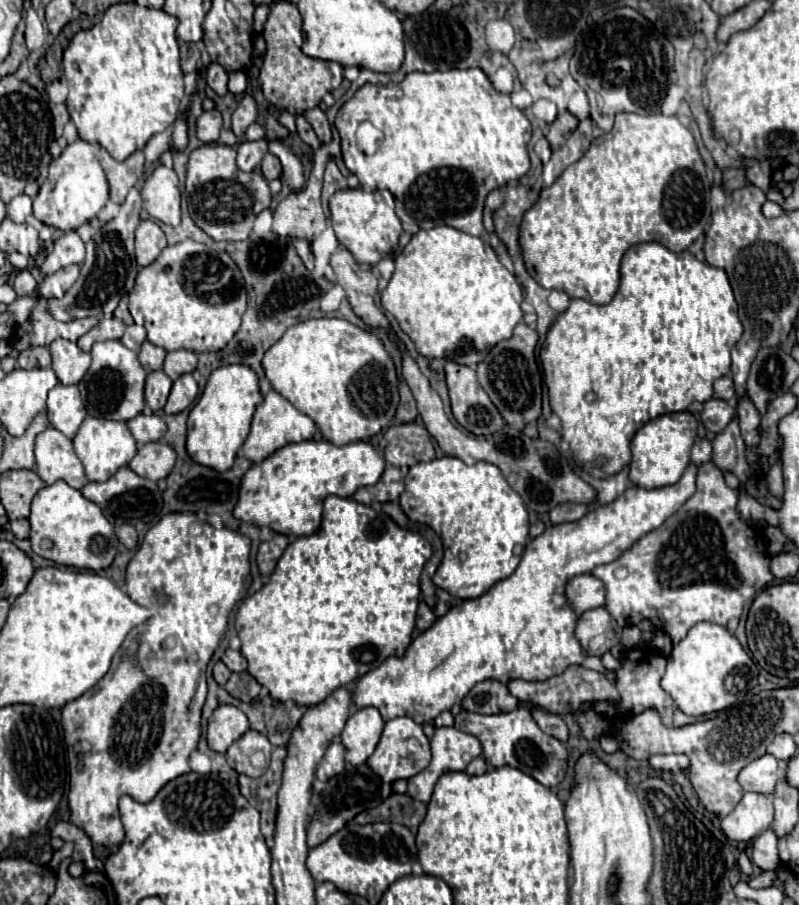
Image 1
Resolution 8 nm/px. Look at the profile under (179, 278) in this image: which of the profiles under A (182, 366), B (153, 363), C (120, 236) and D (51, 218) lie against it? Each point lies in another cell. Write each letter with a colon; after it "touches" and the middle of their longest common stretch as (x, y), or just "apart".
A: touches (186, 350)
B: touches (157, 345)
C: touches (134, 281)
D: apart

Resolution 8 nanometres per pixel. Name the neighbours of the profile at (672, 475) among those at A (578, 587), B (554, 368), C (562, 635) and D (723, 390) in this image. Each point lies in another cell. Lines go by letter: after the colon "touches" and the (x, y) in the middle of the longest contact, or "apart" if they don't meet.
A: apart
B: touches (645, 424)
C: touches (662, 486)
D: apart

